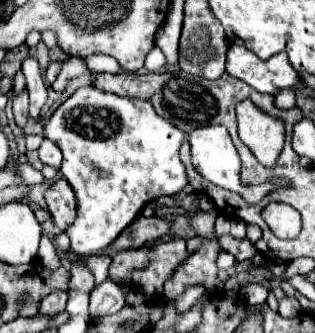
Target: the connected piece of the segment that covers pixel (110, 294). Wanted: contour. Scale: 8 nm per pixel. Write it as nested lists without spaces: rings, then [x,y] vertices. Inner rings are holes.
[[[105,279],[101,285],[95,285],[91,291],[91,303],[89,303],[89,317],[105,317],[115,315],[127,305],[125,289],[121,283],[115,283],[113,279]]]

